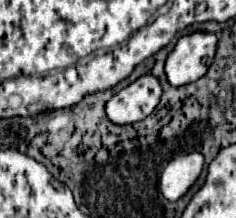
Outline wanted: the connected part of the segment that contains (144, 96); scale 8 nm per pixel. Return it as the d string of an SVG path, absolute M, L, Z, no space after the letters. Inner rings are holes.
M142 75L106 103L106 117L114 125L138 123L148 117L162 95L160 83L152 75Z

